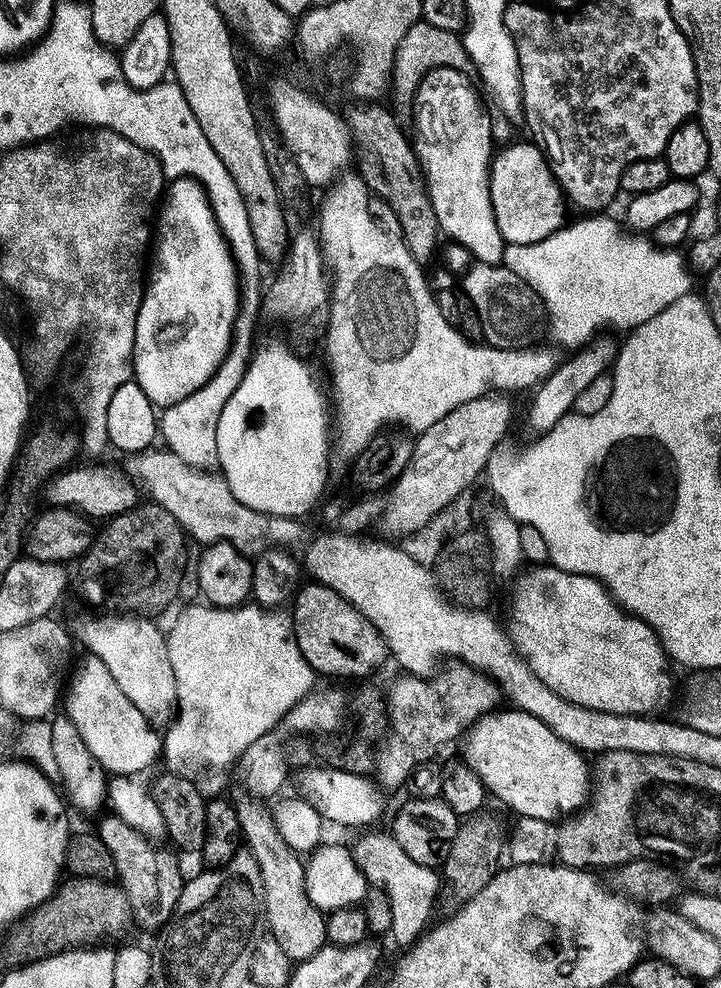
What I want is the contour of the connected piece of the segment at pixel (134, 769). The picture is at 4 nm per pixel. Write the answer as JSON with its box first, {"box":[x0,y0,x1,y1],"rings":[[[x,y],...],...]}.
{"box":[64,653,164,776],"rings":[[[87,653],[84,656],[80,662],[77,661],[66,690],[64,698],[64,703],[66,702],[65,715],[68,715],[74,722],[74,726],[78,727],[78,732],[82,735],[87,749],[90,750],[93,761],[107,773],[120,776],[139,775],[138,772],[144,771],[157,760],[162,746],[164,747],[163,739],[161,735],[159,738],[157,734],[159,731],[138,710],[134,702],[119,689],[118,682],[114,680],[106,664],[92,653]]]}

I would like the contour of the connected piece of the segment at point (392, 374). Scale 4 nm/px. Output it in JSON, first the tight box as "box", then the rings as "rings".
{"box":[318,175,561,458],"rings":[[[341,175],[323,193],[324,205],[320,208],[318,225],[331,283],[329,326],[322,339],[324,352],[328,355],[328,372],[332,375],[330,404],[334,409],[335,451],[355,458],[362,450],[366,450],[366,446],[378,433],[389,426],[399,425],[409,433],[419,434],[434,426],[438,418],[446,418],[450,410],[479,396],[489,395],[493,390],[500,394],[513,394],[519,388],[532,390],[543,383],[560,365],[561,353],[555,347],[485,346],[469,340],[457,325],[446,322],[433,289],[428,289],[428,280],[420,269],[423,268],[421,261],[412,257],[403,236],[391,236],[372,217],[372,208],[368,205],[370,193],[363,176],[348,175]]]}

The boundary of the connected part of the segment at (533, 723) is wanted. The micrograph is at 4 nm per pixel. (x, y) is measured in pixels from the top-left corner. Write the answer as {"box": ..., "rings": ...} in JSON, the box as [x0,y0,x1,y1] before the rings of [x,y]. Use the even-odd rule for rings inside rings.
{"box":[462,710,590,822],"rings":[[[507,710],[485,714],[464,733],[462,759],[478,778],[508,808],[529,821],[552,822],[565,814],[575,814],[590,800],[588,764],[585,753],[558,738],[550,726],[528,712]]]}

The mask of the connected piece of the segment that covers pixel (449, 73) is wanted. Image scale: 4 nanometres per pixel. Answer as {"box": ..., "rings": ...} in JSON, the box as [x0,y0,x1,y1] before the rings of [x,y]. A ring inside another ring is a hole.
{"box":[414,66,506,265],"rings":[[[445,66],[443,68],[435,68],[430,70],[426,74],[426,78],[422,78],[422,82],[418,86],[416,91],[416,98],[414,104],[414,121],[416,120],[416,136],[414,135],[414,147],[416,150],[416,156],[420,160],[420,166],[424,169],[424,179],[428,182],[428,193],[430,194],[430,202],[432,203],[432,209],[434,214],[438,218],[440,223],[440,231],[447,239],[454,244],[461,244],[469,252],[473,261],[482,264],[495,264],[499,265],[504,259],[504,249],[506,247],[502,234],[498,234],[498,222],[494,222],[494,210],[492,209],[492,203],[490,202],[490,186],[488,185],[488,169],[492,163],[492,157],[494,155],[494,120],[488,112],[484,109],[484,104],[480,101],[480,96],[476,93],[477,85],[467,80],[462,73],[459,72],[459,67]]]}

